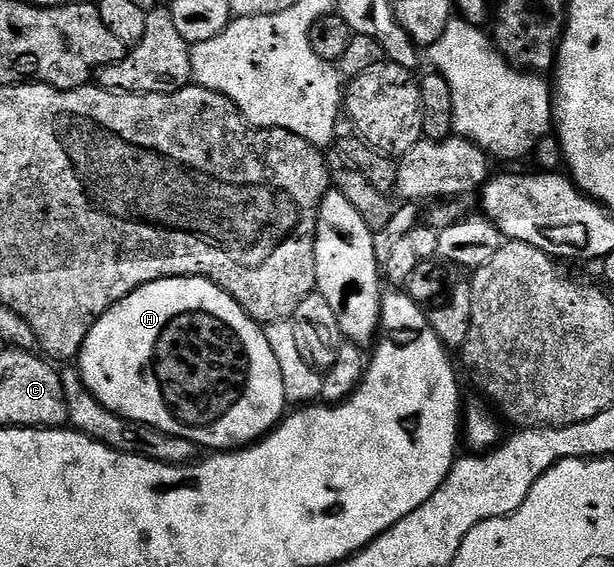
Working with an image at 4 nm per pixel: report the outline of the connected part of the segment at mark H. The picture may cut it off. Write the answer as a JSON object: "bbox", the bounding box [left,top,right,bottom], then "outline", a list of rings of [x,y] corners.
{"bbox":[79,278,287,452],"outline":[[[164,278],[147,284],[131,292],[123,300],[119,300],[119,304],[112,306],[91,328],[79,355],[79,369],[85,386],[111,412],[122,414],[133,422],[142,422],[145,426],[152,426],[154,430],[162,430],[165,434],[183,436],[199,448],[210,446],[208,449],[213,452],[228,452],[261,441],[266,434],[276,430],[277,423],[287,414],[283,375],[279,373],[279,363],[275,361],[275,356],[271,353],[271,344],[267,344],[264,329],[230,294],[223,292],[223,288],[219,288],[206,278]]]}

